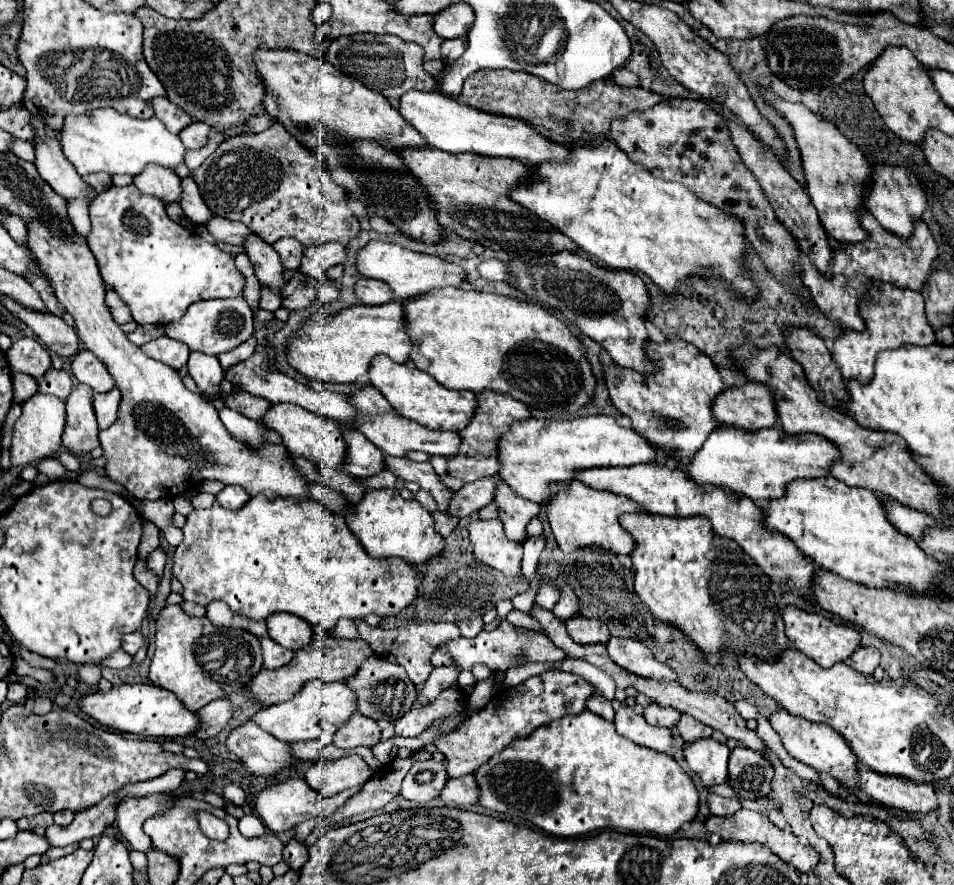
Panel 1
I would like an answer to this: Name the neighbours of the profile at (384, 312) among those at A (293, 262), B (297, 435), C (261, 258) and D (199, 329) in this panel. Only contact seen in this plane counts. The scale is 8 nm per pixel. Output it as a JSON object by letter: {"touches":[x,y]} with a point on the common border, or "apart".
{"A":"apart","B":"apart","C":"apart","D":"apart"}

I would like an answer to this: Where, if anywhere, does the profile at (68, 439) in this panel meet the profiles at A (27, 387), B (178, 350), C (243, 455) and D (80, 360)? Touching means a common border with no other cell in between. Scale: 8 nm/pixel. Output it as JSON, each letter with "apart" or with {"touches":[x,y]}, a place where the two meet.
{"A":"apart","B":"apart","C":{"touches":[98,437]},"D":{"touches":[87,385]}}

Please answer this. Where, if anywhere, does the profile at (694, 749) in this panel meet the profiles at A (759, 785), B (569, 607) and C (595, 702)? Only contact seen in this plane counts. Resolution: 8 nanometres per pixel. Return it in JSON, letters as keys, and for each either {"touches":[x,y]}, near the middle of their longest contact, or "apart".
{"A":{"touches":[727,767]},"B":"apart","C":"apart"}

